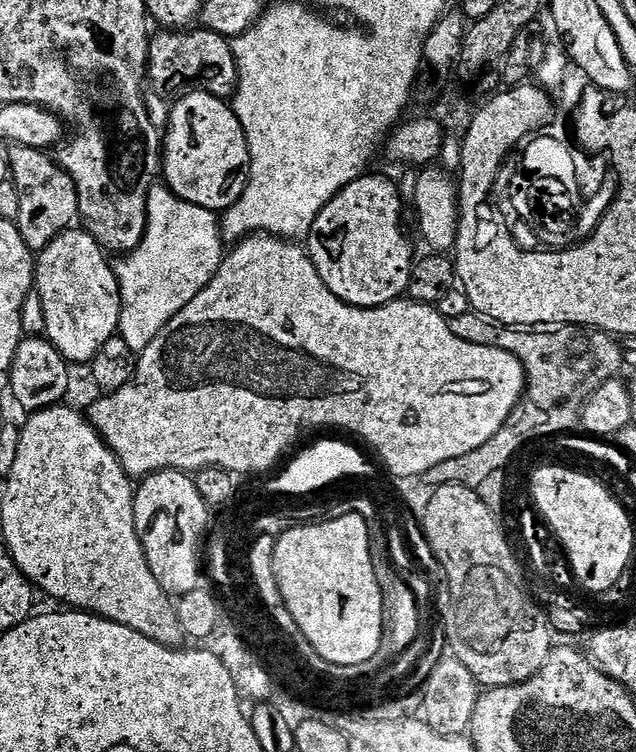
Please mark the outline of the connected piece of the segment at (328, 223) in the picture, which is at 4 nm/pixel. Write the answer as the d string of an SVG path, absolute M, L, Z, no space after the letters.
M365 174L341 188L331 204L316 215L312 230L306 237L306 251L322 282L326 282L339 300L359 308L376 308L391 300L401 299L407 293L408 273L414 263L413 257L408 257L404 252L384 252L387 240L392 244L400 240L400 192L386 177Z

